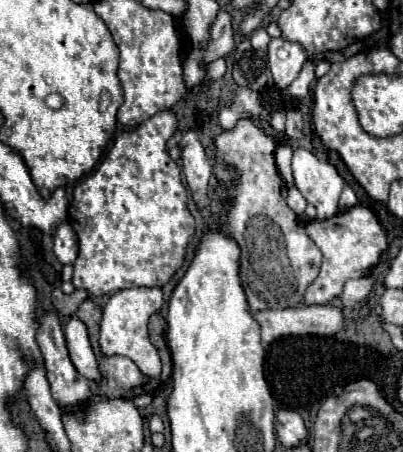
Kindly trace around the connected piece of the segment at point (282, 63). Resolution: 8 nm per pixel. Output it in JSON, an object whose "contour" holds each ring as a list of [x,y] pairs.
{"contour":[[[281,38],[269,42],[267,54],[269,54],[269,68],[273,72],[275,88],[279,90],[285,90],[285,86],[289,86],[293,78],[297,78],[299,70],[307,62],[305,50],[301,50],[301,46],[297,46],[295,42],[285,42]]]}

